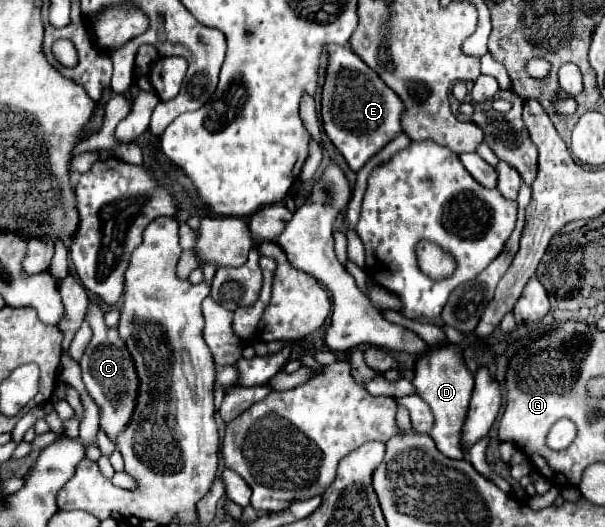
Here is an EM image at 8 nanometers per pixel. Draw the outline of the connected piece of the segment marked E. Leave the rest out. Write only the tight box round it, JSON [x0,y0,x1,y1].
[322,46,404,172]

